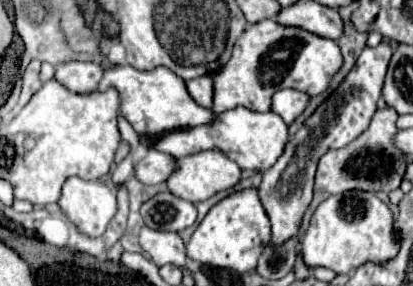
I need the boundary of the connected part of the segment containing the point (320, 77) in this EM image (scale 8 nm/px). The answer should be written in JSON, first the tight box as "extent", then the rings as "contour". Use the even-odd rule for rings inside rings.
{"extent":[213,19,343,113],"contour":[[[273,19],[259,21],[257,25],[249,25],[249,29],[239,37],[229,63],[223,65],[223,69],[213,75],[213,83],[215,83],[213,111],[223,113],[223,111],[229,111],[235,107],[247,107],[251,111],[265,113],[265,111],[271,111],[271,97],[279,89],[297,89],[311,97],[315,97],[315,93],[321,95],[321,89],[325,89],[325,81],[329,87],[331,79],[342,64],[343,57],[339,45],[335,41],[317,37],[313,33],[305,33],[303,29],[297,29],[297,27],[283,27],[283,25],[275,23]]]}

